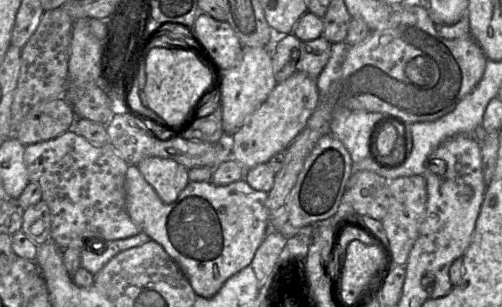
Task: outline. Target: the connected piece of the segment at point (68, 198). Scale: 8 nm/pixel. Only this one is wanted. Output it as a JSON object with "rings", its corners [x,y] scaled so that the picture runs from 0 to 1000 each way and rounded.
{"rings":[[[145,420],[131,427],[127,436],[80,466],[68,466],[50,472],[48,489],[48,528],[54,544],[58,590],[74,593],[80,599],[84,616],[84,651],[88,651],[102,694],[102,759],[100,782],[104,782],[122,811],[151,808],[165,814],[171,801],[181,792],[191,792],[191,801],[179,805],[181,811],[203,811],[209,808],[215,785],[251,779],[269,769],[283,756],[281,743],[275,739],[259,710],[251,681],[251,638],[249,638],[249,577],[257,537],[245,521],[245,515],[225,485],[219,466],[207,476],[189,476],[171,456],[165,443],[153,436]]]}

